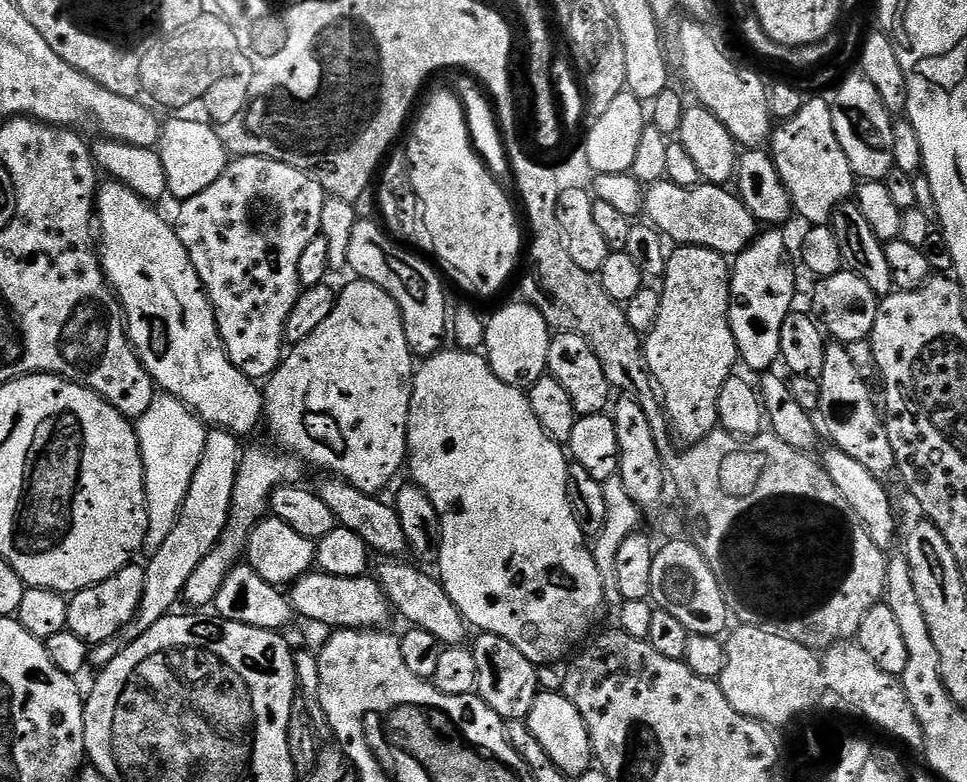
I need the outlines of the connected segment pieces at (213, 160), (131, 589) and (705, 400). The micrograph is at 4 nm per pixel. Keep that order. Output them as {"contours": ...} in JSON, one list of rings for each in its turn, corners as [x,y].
{"contours":[[[[184,114],[177,116],[180,116],[177,120],[163,121],[158,151],[162,170],[166,170],[167,195],[173,196],[176,202],[183,202],[194,198],[194,194],[202,194],[206,186],[214,186],[214,182],[218,182],[218,178],[228,168],[230,153],[207,119],[187,120]]],[[[136,562],[128,564],[110,578],[106,578],[106,582],[98,582],[75,593],[68,600],[67,631],[82,638],[89,646],[115,640],[117,634],[128,625],[140,609],[144,593],[144,568],[138,564]]],[[[685,244],[676,246],[667,253],[666,263],[664,265],[664,274],[662,283],[664,288],[659,289],[660,305],[658,306],[658,318],[654,322],[654,326],[646,333],[642,340],[642,351],[644,354],[644,366],[649,377],[656,379],[656,384],[660,387],[660,396],[664,399],[664,412],[668,415],[668,424],[672,427],[672,432],[681,440],[681,445],[691,446],[697,443],[711,432],[717,431],[718,421],[716,418],[716,403],[718,402],[718,394],[722,390],[722,386],[728,381],[728,377],[733,375],[734,369],[737,367],[738,357],[736,354],[736,343],[734,342],[734,334],[728,325],[728,281],[730,279],[730,264],[725,257],[719,256],[714,250],[709,248],[699,248],[693,244]]]]}

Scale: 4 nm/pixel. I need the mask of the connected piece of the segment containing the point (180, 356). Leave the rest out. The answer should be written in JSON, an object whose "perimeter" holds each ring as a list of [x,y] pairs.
{"perimeter":[[[108,182],[108,185],[101,187],[96,193],[95,215],[98,217],[98,255],[100,257],[100,267],[104,270],[104,277],[108,279],[108,287],[112,289],[117,301],[119,311],[122,313],[122,319],[128,334],[128,340],[132,344],[132,348],[138,354],[138,358],[142,362],[142,366],[150,374],[153,384],[161,393],[178,398],[182,403],[196,413],[205,425],[212,428],[222,428],[226,432],[232,433],[237,438],[245,438],[256,427],[261,427],[263,397],[259,387],[248,377],[243,376],[239,370],[230,362],[230,358],[224,352],[224,347],[220,341],[220,335],[216,329],[216,319],[212,313],[212,303],[209,302],[207,294],[204,292],[203,286],[200,284],[198,274],[194,270],[194,266],[190,262],[190,258],[186,254],[186,250],[182,246],[182,242],[176,236],[175,227],[171,223],[168,224],[155,212],[153,205],[147,200],[141,200],[140,197],[133,194],[125,184]]]}

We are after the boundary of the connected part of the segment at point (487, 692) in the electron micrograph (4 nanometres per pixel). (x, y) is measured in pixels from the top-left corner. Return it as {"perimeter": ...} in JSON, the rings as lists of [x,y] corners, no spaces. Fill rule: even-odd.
{"perimeter":[[[480,632],[477,640],[470,644],[476,671],[475,695],[494,710],[505,722],[509,720],[527,721],[530,706],[534,706],[534,698],[538,695],[538,668],[531,664],[518,650],[518,646],[510,646],[506,638],[498,638],[498,634]]]}

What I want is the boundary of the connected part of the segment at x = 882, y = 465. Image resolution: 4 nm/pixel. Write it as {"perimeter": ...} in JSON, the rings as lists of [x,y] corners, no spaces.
{"perimeter":[[[832,342],[825,347],[822,358],[822,374],[818,377],[818,406],[812,413],[812,421],[817,433],[828,439],[833,448],[850,454],[854,462],[859,462],[879,478],[886,478],[896,472],[894,450],[890,450],[890,440],[884,433],[884,422],[878,411],[878,404],[872,401],[872,392],[863,380],[861,369],[850,362],[847,347]]]}

